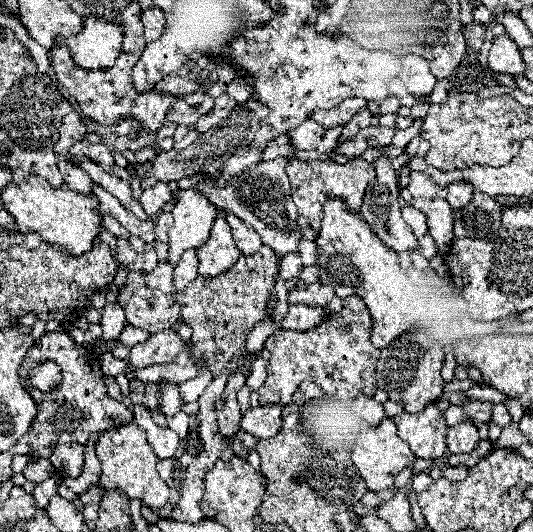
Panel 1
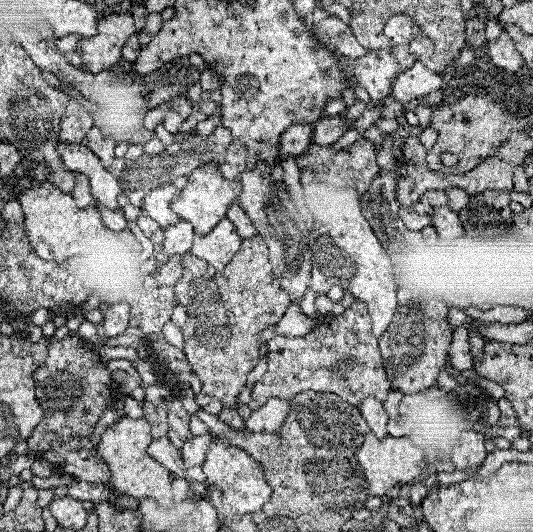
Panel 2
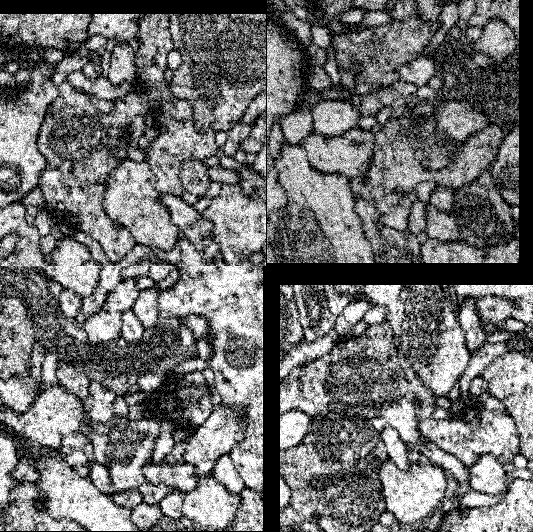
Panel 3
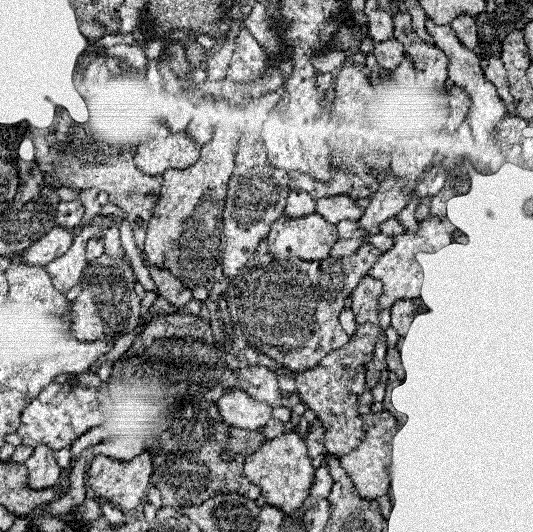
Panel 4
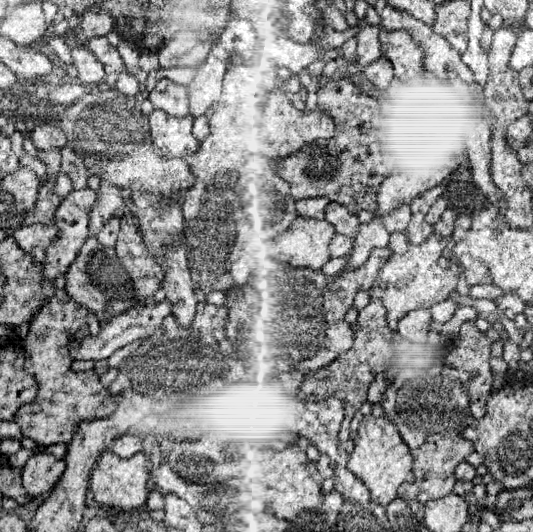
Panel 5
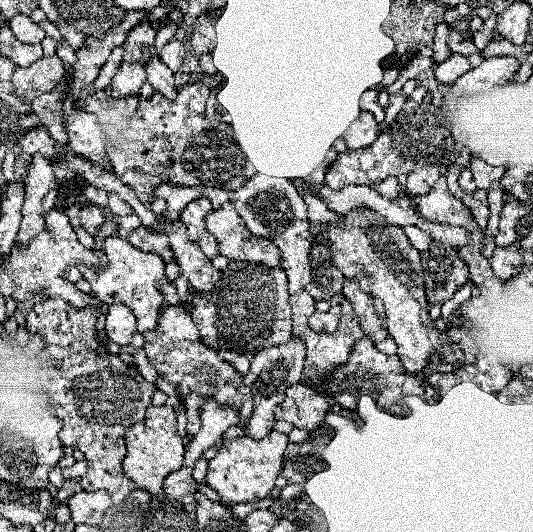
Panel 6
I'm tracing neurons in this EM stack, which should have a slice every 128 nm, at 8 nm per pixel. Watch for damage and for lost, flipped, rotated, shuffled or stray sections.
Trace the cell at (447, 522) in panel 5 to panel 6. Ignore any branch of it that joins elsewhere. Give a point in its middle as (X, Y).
(87, 508)

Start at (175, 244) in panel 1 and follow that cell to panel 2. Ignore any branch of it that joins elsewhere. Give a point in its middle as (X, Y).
(205, 202)

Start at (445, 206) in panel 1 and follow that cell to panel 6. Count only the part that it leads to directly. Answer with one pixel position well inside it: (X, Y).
(506, 263)

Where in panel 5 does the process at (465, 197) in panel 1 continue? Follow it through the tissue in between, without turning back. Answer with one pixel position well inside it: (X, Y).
(71, 216)

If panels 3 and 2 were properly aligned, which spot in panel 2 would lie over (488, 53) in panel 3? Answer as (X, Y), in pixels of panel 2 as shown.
(502, 57)

